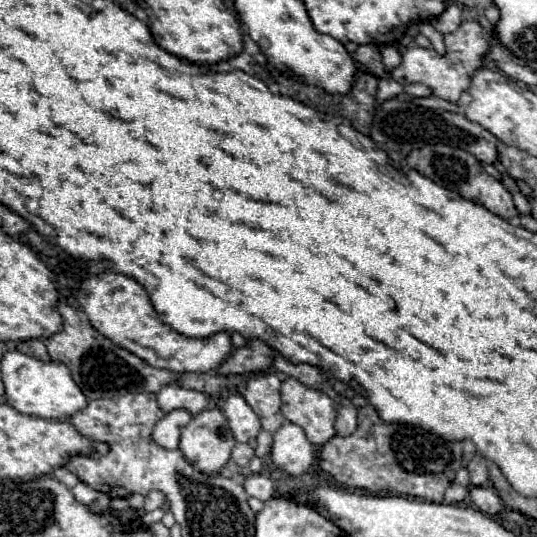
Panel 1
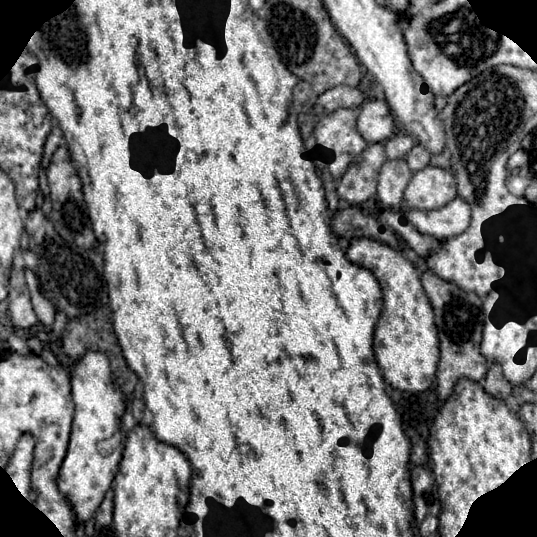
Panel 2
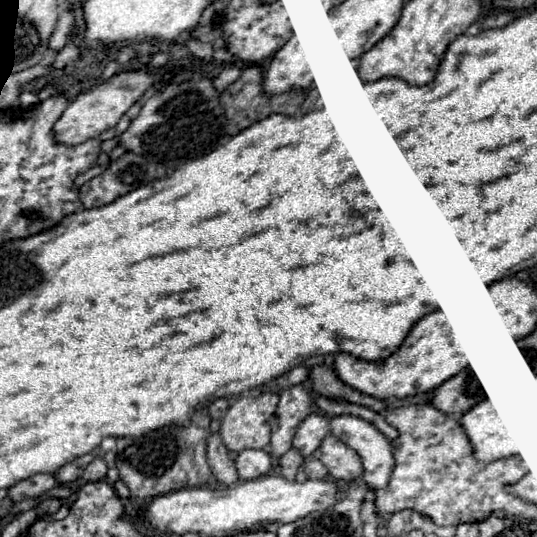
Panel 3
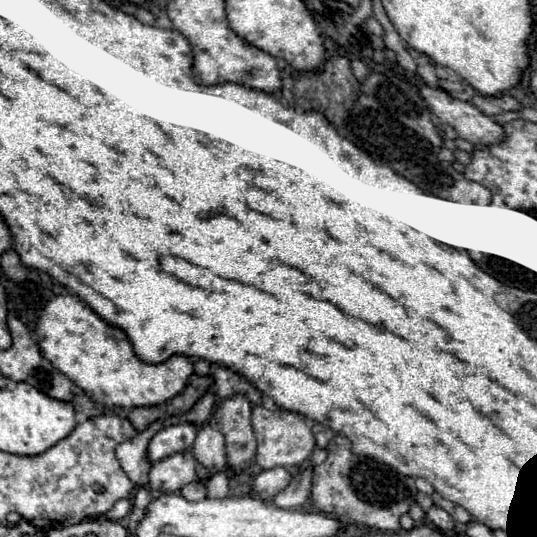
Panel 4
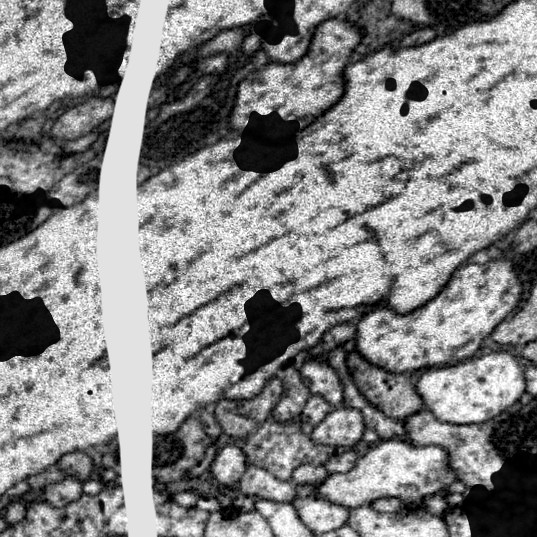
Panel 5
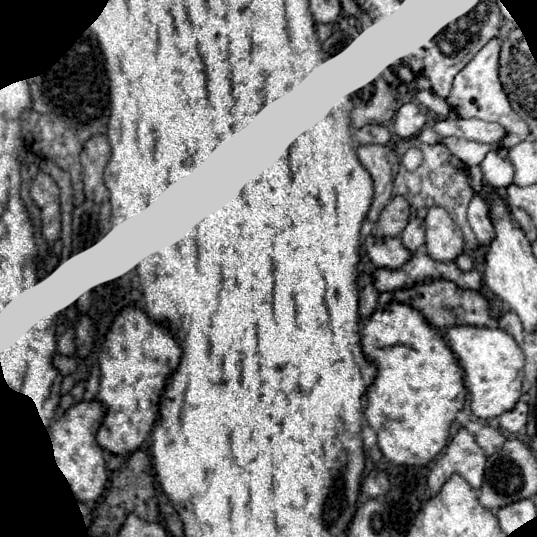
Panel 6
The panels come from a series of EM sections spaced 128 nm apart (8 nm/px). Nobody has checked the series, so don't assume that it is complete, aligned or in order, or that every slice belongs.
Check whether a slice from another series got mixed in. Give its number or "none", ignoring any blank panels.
none

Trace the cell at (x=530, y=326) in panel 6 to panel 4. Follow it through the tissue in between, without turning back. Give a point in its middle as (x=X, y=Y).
(x=219, y=522)

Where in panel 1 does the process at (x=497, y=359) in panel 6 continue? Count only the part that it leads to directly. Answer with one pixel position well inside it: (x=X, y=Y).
(x=45, y=390)

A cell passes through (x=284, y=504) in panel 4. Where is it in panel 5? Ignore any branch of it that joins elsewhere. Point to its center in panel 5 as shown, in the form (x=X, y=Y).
(x=255, y=482)

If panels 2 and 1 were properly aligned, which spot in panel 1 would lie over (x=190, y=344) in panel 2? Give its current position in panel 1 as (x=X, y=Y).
(x=272, y=160)

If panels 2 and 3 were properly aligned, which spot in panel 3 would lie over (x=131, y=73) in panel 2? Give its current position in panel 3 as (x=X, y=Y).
(x=68, y=306)

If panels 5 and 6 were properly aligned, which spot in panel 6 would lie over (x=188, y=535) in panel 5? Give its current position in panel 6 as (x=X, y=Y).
(x=446, y=55)

